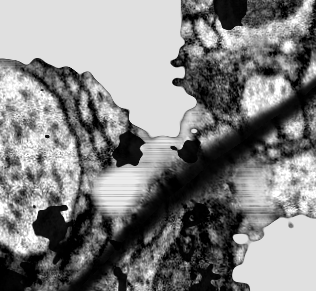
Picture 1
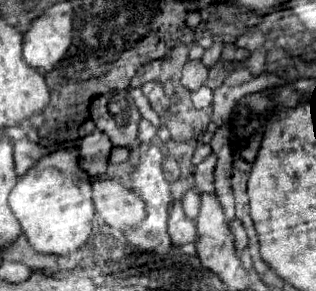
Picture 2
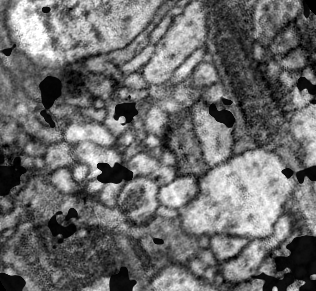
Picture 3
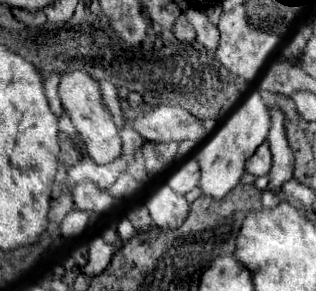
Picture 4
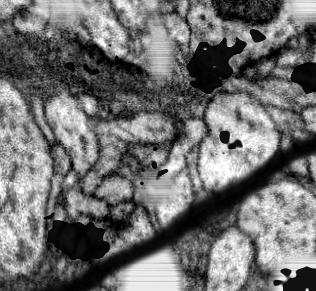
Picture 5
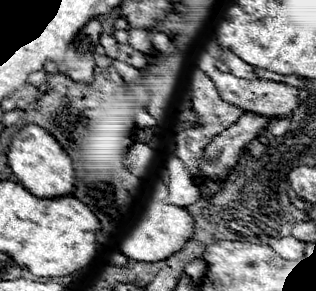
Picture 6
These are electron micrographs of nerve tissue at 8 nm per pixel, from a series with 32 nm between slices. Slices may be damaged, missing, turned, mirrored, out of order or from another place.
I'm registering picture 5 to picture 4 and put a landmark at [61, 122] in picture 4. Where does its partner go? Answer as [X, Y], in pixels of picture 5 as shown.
[52, 145]

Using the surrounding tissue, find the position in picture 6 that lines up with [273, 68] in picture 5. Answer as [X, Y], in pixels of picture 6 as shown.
[187, 290]

